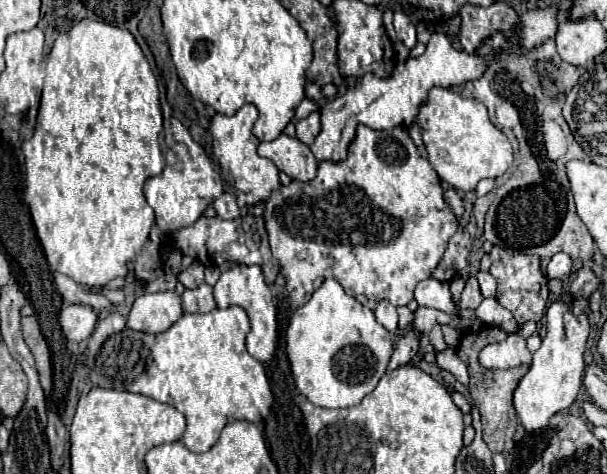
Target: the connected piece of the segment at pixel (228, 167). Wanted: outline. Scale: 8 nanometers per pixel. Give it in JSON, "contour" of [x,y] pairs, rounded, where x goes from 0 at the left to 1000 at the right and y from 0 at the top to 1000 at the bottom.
{"contour":[[[402,222],[382,247],[356,238],[343,268],[343,278],[349,287],[353,331],[359,335],[366,373],[382,399],[395,437],[415,437],[415,432],[435,428],[448,411],[448,403],[461,395],[455,348],[445,335],[435,335],[422,323],[428,306],[428,297],[415,285],[415,264],[422,259],[422,251],[425,251],[425,230],[418,222]]]}

